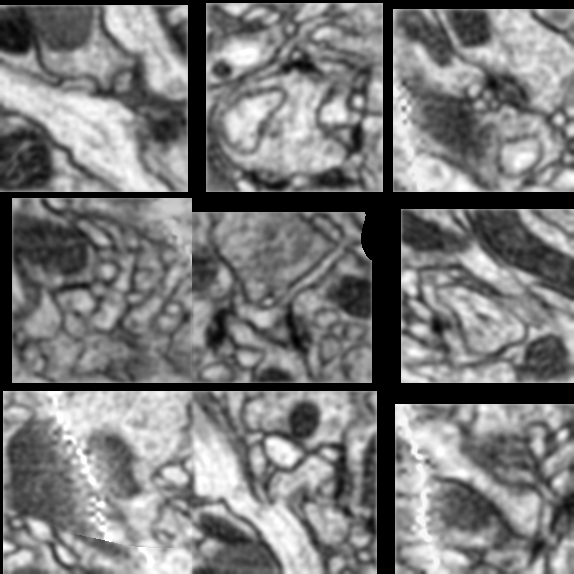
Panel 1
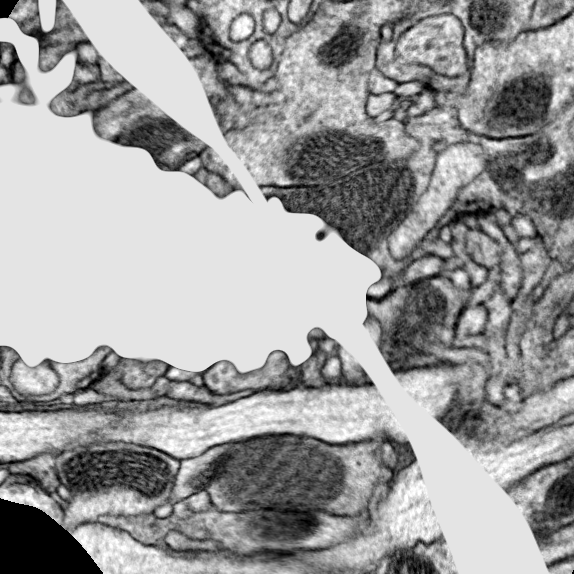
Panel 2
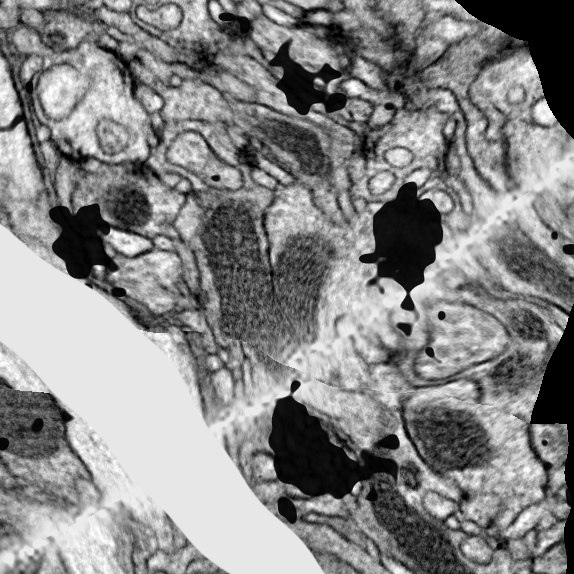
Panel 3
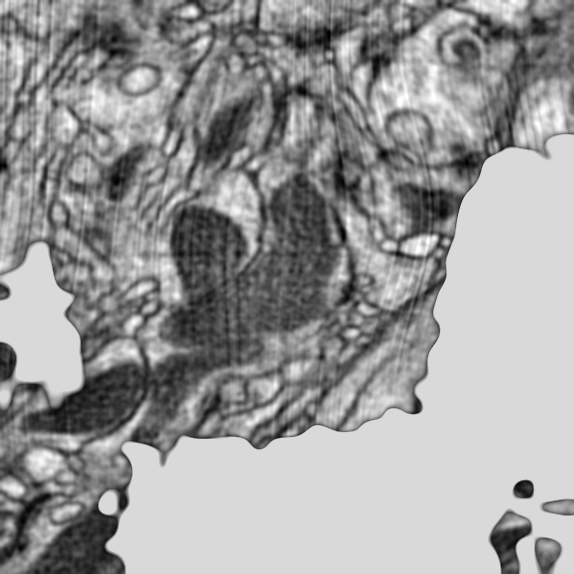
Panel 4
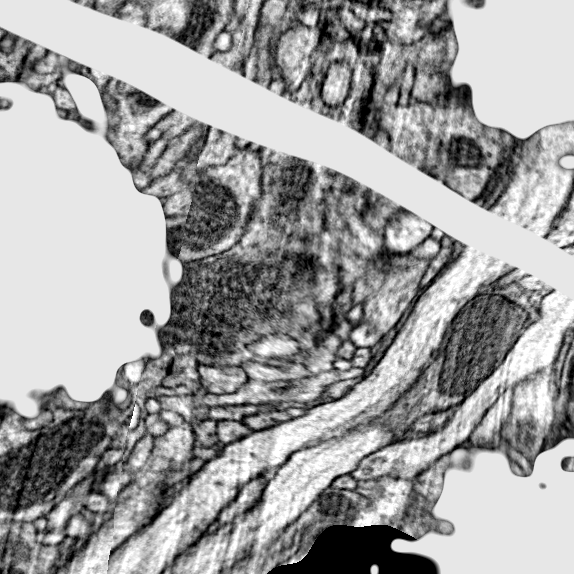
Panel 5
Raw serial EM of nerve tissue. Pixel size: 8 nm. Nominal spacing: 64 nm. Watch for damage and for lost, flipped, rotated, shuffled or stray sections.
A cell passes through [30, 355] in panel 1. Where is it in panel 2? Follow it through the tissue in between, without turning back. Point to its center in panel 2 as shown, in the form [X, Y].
[510, 403]

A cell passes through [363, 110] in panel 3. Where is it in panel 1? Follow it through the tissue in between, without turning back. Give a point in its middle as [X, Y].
[561, 483]

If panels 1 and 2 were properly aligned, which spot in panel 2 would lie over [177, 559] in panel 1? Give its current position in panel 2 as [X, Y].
[448, 169]

